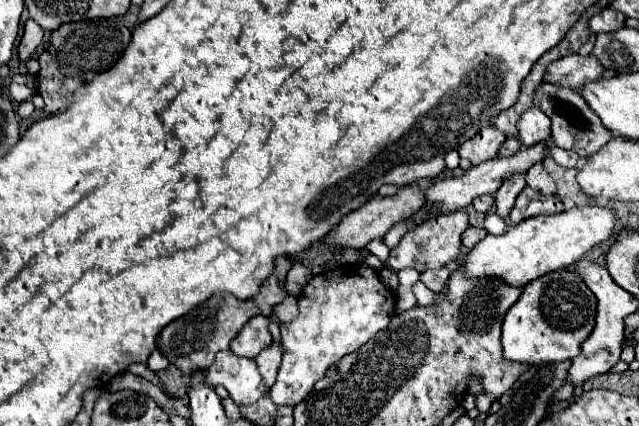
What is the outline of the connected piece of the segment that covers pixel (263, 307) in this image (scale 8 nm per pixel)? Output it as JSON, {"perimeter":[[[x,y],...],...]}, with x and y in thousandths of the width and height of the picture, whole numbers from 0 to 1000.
{"perimeter":[[[435,601],[432,629],[429,629],[429,648],[423,648],[416,657],[416,667],[410,667],[404,695],[397,695],[391,704],[372,704],[363,690],[335,690],[332,700],[326,700],[322,709],[316,709],[313,718],[297,728],[291,742],[266,756],[247,789],[247,822],[266,845],[266,854],[272,854],[275,864],[285,869],[288,887],[294,887],[304,864],[322,869],[335,850],[335,836],[344,822],[357,822],[360,798],[372,789],[379,765],[394,742],[401,742],[401,737],[426,742],[429,718],[438,714],[448,700],[448,681],[444,681],[441,653],[448,653],[454,624],[457,624],[454,601]]]}

